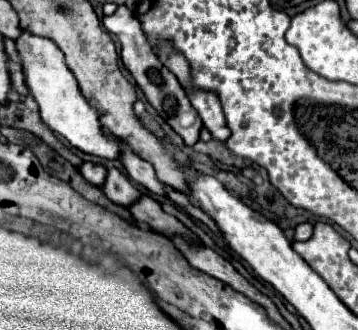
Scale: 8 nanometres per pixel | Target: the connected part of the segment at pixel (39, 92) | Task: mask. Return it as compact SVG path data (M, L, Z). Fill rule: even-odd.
M22 32L22 36L16 40L16 48L18 48L18 54L22 58L26 86L40 106L40 116L42 116L44 124L50 130L64 136L74 148L82 150L84 154L100 156L106 160L118 160L120 152L122 152L120 140L112 140L104 132L104 128L100 124L100 114L82 96L76 76L70 72L70 68L64 62L62 50L52 40L32 36L28 32Z

